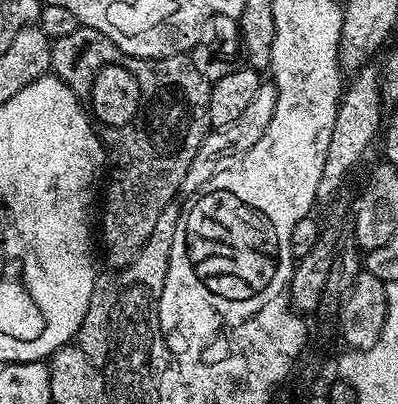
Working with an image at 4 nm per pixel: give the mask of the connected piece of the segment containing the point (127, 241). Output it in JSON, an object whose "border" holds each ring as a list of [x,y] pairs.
{"border":[[[76,26],[72,32],[64,36],[56,36],[51,42],[51,72],[64,80],[80,98],[90,97],[93,92],[91,83],[95,80],[95,71],[106,69],[108,65],[116,65],[132,73],[137,78],[139,87],[139,113],[134,120],[123,128],[108,131],[105,136],[107,163],[111,185],[107,192],[111,195],[111,205],[103,212],[103,248],[107,251],[107,260],[112,269],[122,270],[145,246],[149,234],[153,234],[153,226],[157,226],[157,218],[161,218],[161,210],[176,199],[180,191],[182,179],[189,170],[193,156],[197,154],[202,140],[206,138],[211,123],[209,122],[209,94],[212,81],[201,78],[197,66],[186,55],[166,56],[164,60],[141,60],[137,56],[125,54],[101,30]]]}

